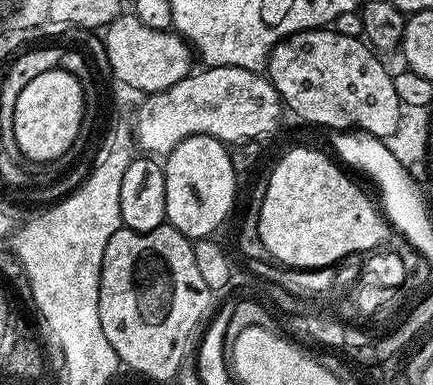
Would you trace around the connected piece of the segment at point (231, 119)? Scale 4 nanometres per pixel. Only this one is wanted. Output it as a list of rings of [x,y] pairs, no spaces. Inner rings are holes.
[[[208,66],[203,70],[193,71],[169,89],[149,95],[135,109],[134,140],[139,151],[140,148],[144,151],[141,153],[164,158],[178,142],[191,136],[213,136],[232,146],[241,141],[255,141],[275,130],[282,101],[267,75],[234,66]]]

